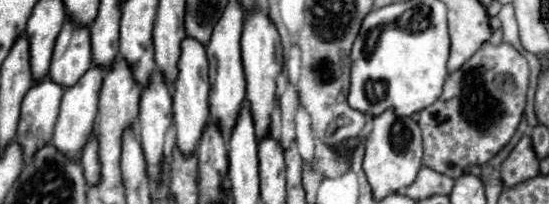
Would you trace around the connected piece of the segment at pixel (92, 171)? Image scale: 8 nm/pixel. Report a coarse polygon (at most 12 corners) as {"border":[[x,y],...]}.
{"border":[[92,134],[82,148],[82,162],[88,186],[102,180],[98,158],[98,136]]}

